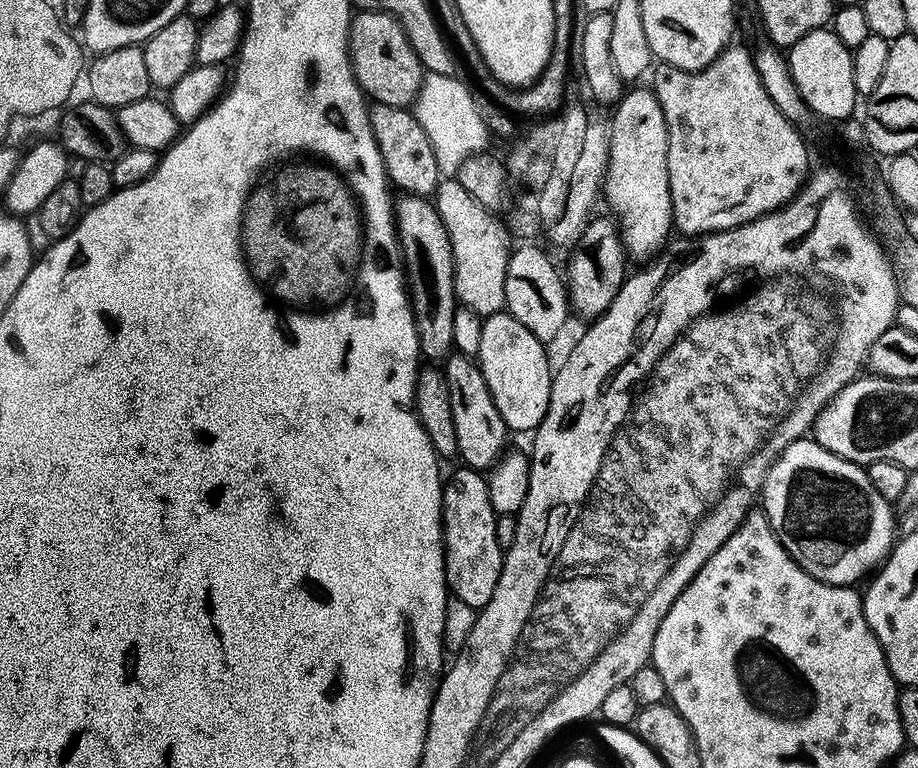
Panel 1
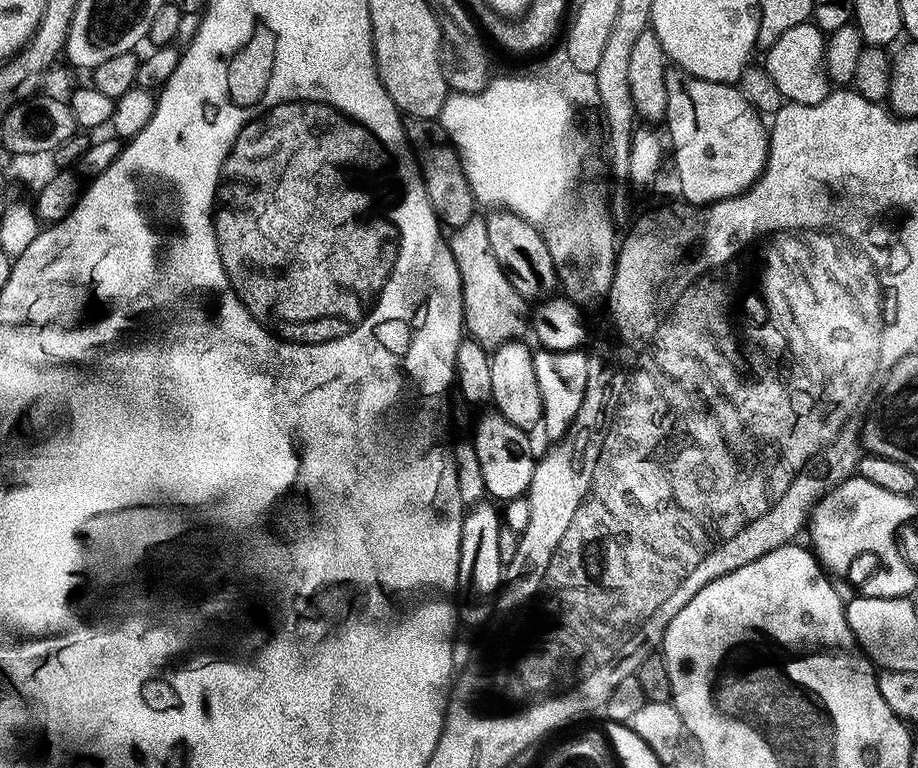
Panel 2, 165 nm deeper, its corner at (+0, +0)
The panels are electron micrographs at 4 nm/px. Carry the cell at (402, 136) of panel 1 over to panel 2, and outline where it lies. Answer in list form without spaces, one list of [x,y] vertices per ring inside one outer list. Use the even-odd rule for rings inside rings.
[[[409,119],[406,131],[408,143],[412,145],[412,151],[420,162],[420,172],[424,175],[426,194],[430,198],[434,214],[445,229],[455,230],[466,226],[466,222],[470,222],[473,216],[477,215],[478,205],[452,139],[445,134],[444,128],[436,120]]]

